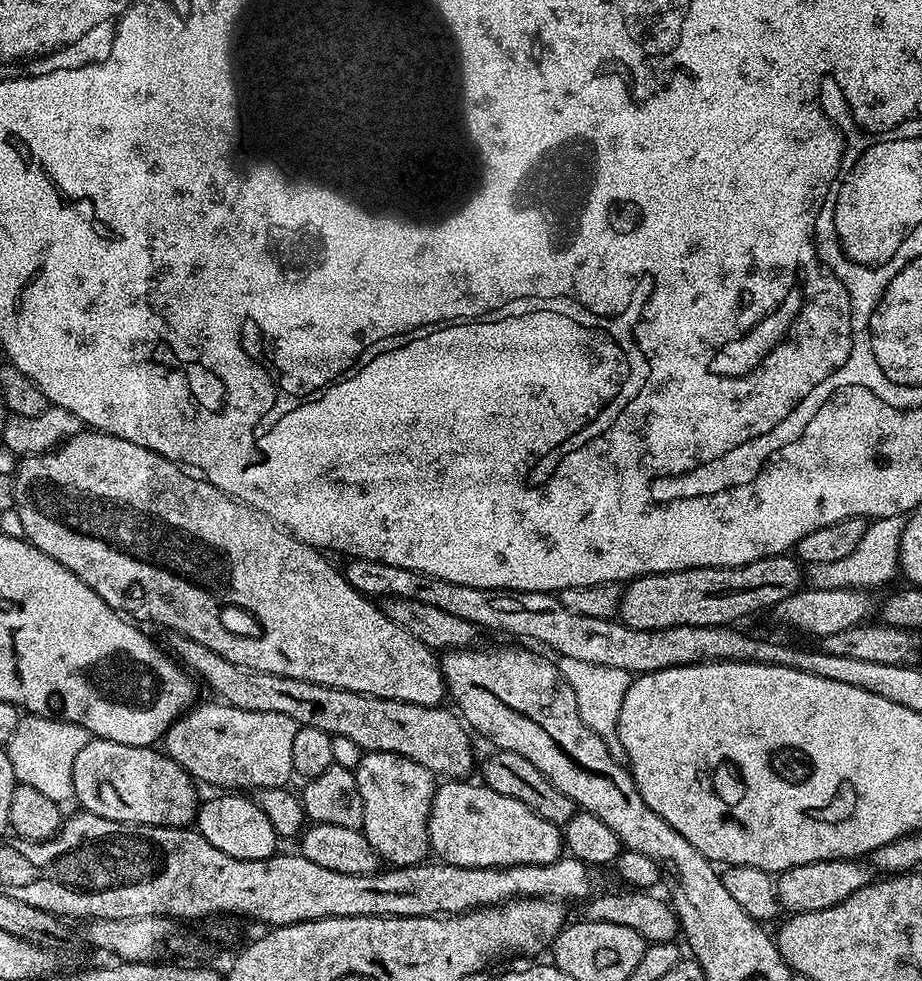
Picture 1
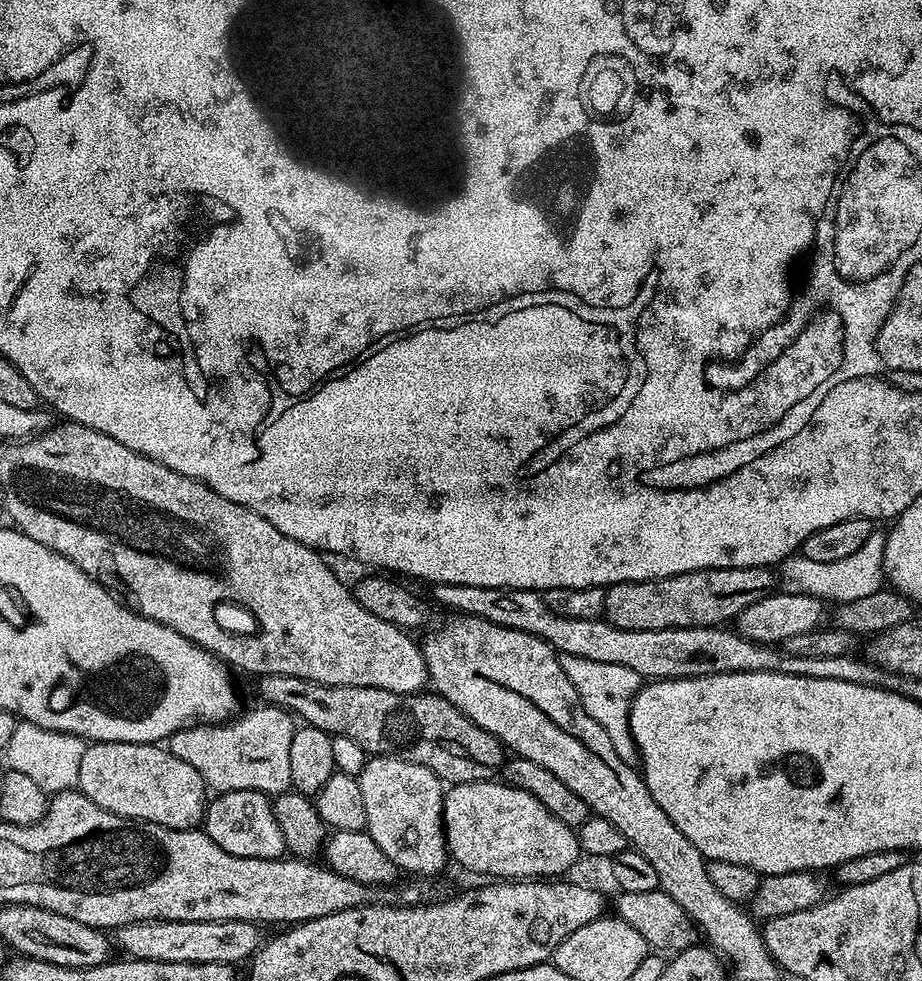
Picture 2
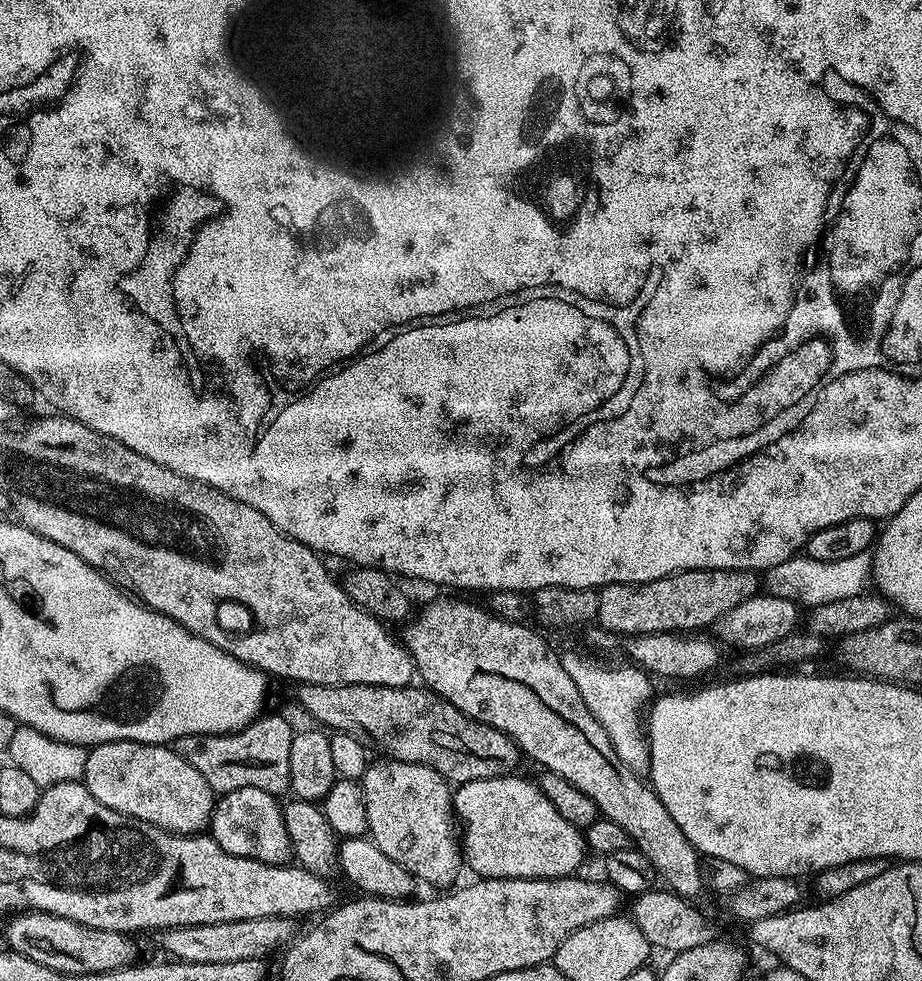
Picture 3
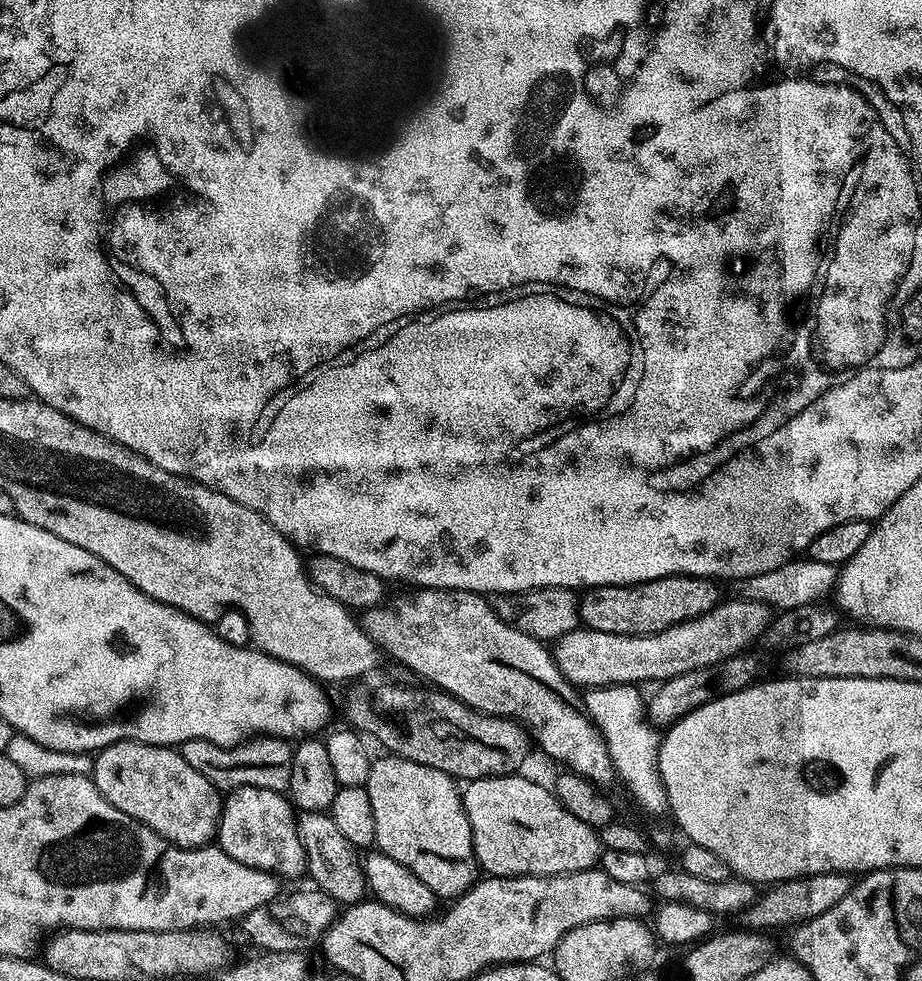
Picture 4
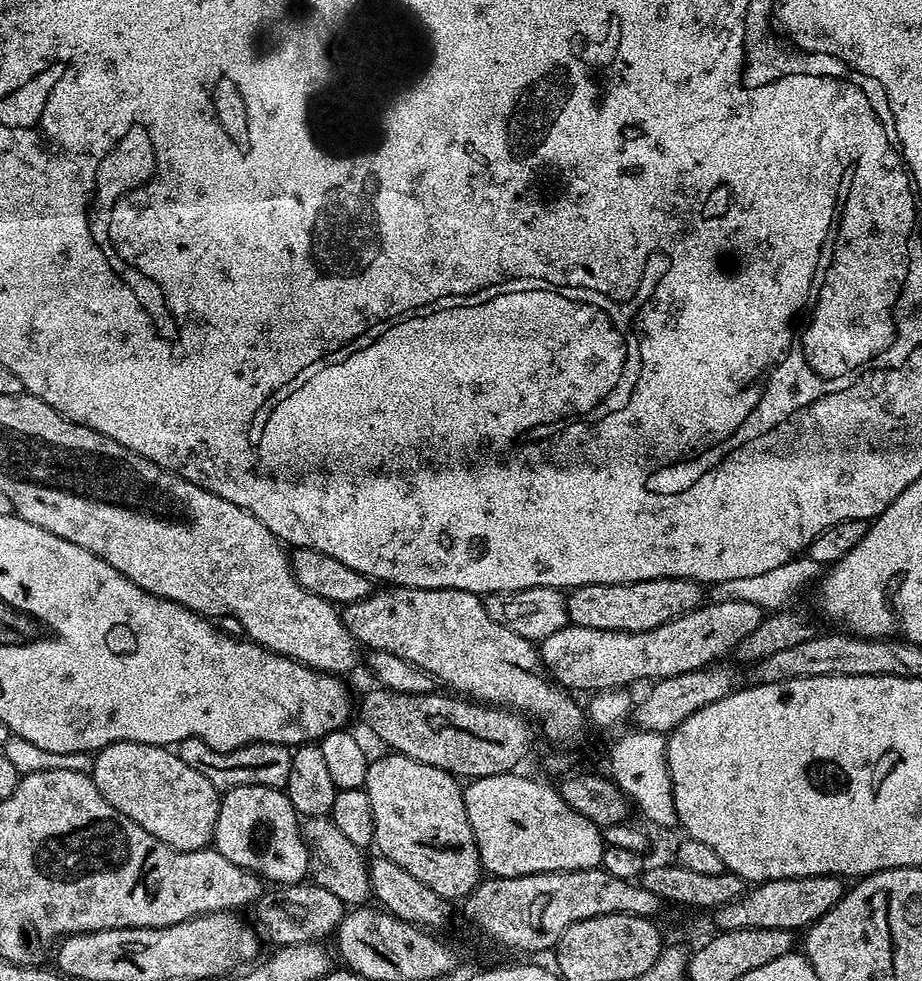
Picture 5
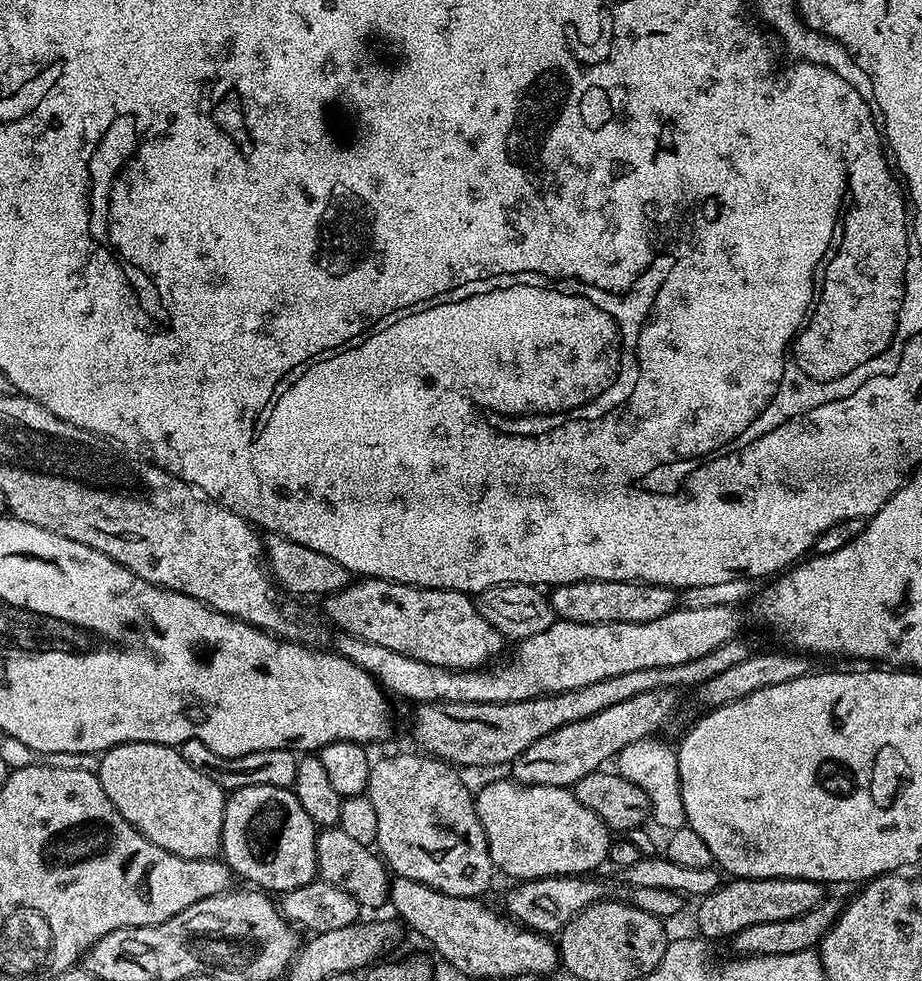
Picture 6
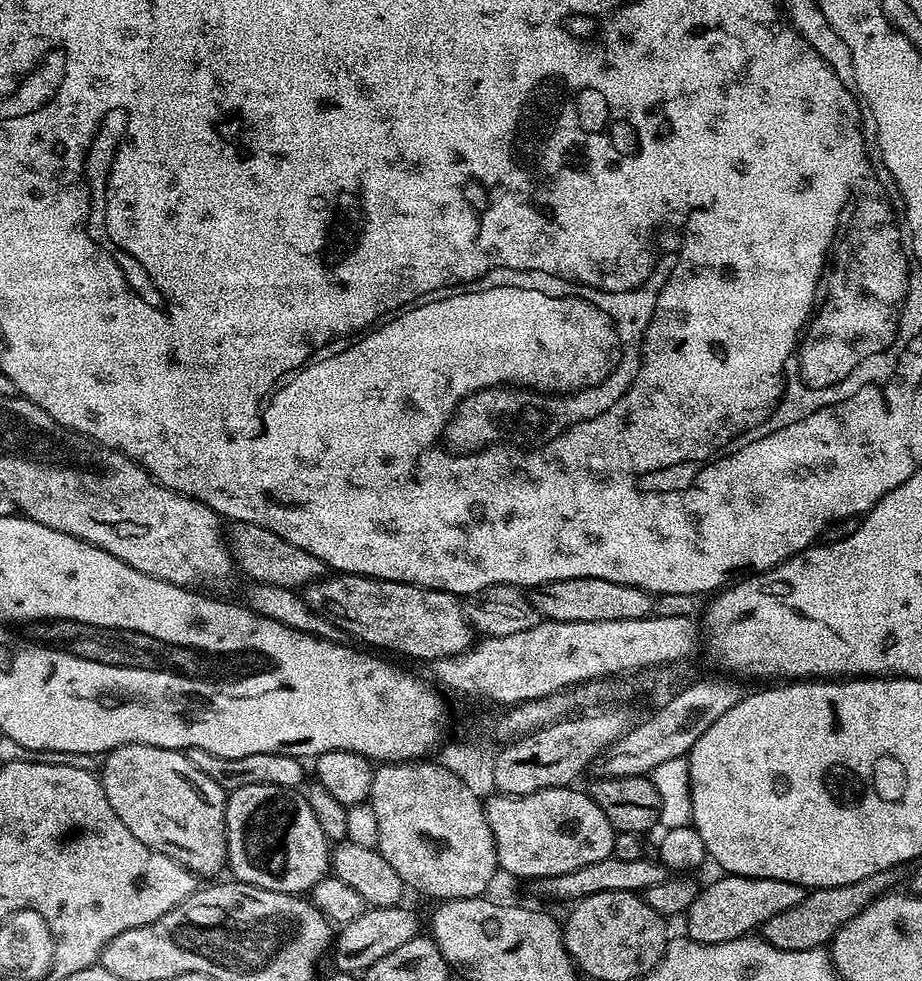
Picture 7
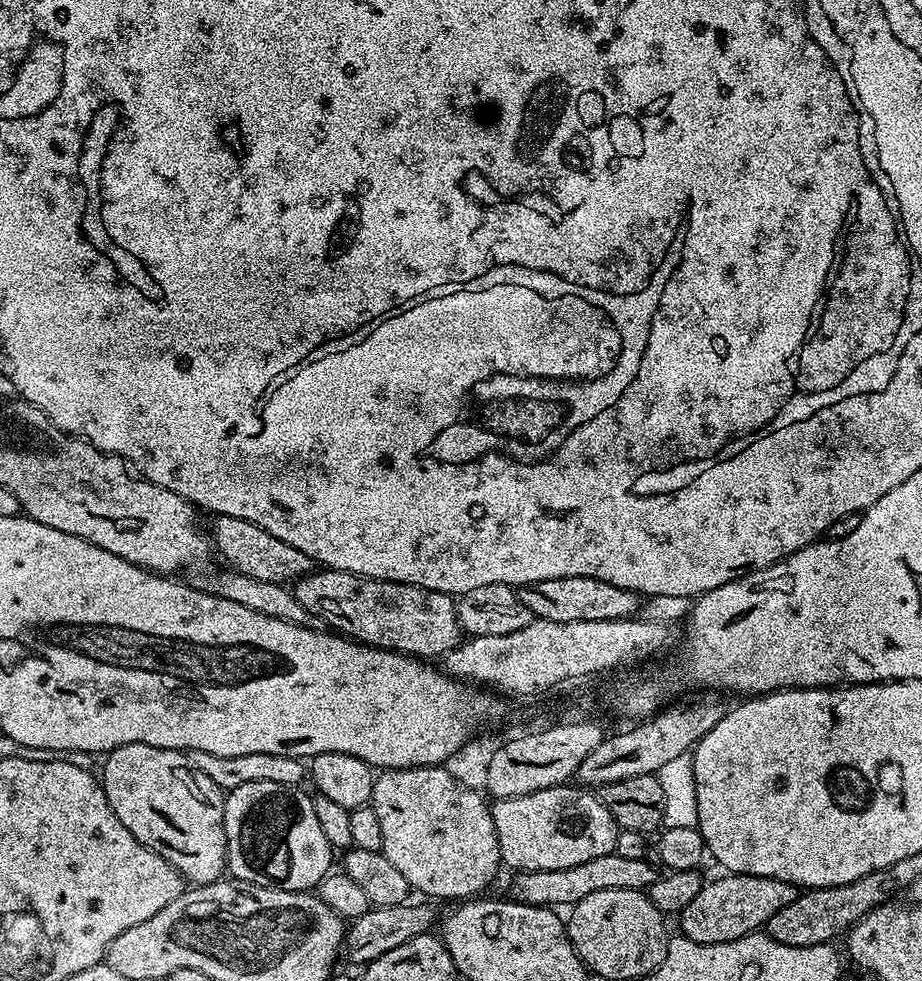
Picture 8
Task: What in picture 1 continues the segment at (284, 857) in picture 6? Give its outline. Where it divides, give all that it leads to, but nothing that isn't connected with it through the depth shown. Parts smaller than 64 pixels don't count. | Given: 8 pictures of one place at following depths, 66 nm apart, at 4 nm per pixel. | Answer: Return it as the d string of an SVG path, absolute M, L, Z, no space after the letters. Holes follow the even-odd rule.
M216 794L213 800L199 805L194 821L195 831L200 833L210 846L218 846L222 854L230 854L230 858L239 860L269 860L277 855L278 837L274 826L270 826L270 818L262 814L255 799L248 794Z

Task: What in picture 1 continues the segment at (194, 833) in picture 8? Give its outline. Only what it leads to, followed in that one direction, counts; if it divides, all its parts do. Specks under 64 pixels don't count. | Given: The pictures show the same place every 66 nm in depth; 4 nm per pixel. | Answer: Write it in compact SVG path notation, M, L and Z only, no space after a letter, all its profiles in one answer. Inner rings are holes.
M99 738L89 739L86 746L82 746L77 760L74 762L74 790L72 795L75 803L83 811L98 814L98 818L110 818L114 822L123 824L153 824L163 828L182 828L191 825L196 819L198 799L196 788L191 776L178 766L163 751L155 747L139 748L126 746L122 742L110 742Z

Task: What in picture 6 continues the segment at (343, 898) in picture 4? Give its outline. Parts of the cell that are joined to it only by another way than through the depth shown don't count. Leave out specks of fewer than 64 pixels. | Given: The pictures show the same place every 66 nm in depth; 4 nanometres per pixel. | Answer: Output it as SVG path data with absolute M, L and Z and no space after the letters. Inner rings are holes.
M339 826L335 828L320 828L317 831L316 870L319 879L325 880L330 886L338 886L338 890L346 890L346 894L350 894L360 903L361 909L380 908L383 904L385 907L389 903L390 869L388 865L369 845L362 842L354 842L354 838L350 838Z

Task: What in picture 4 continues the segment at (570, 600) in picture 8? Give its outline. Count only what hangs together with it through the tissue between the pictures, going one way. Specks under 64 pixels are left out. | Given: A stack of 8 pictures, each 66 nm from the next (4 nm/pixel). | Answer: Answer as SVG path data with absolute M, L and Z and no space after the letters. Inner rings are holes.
M663 576L641 584L607 584L587 589L579 597L580 623L606 634L649 636L675 624L698 618L721 603L721 585L707 576Z

